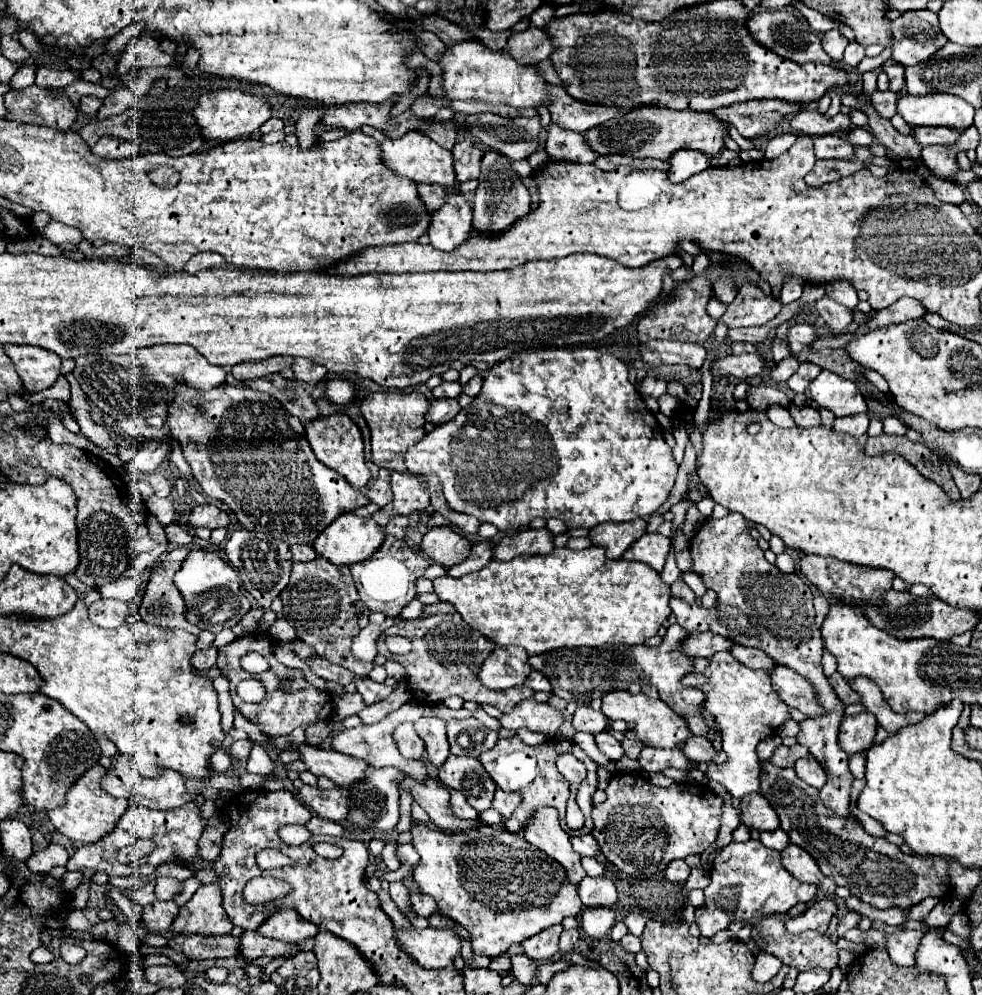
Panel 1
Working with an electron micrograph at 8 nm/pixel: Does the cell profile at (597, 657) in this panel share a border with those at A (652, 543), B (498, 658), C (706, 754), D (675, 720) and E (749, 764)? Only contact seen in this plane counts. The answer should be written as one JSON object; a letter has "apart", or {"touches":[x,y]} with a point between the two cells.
{"A":"apart","B":{"touches":[529,663]},"C":{"touches":[699,736]},"D":{"touches":[677,714]},"E":{"touches":[705,695]}}

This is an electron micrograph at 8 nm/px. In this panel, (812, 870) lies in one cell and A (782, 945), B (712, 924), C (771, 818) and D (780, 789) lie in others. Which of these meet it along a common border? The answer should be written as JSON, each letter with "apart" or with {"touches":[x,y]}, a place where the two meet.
{"A":"apart","B":{"touches":[793,875]},"C":"apart","D":{"touches":[815,862]}}

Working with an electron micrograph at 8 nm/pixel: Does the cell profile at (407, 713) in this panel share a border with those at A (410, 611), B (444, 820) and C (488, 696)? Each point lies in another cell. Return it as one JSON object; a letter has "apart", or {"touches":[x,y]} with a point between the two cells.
{"A":"apart","B":{"touches":[415,781]},"C":{"touches":[418,701]}}

